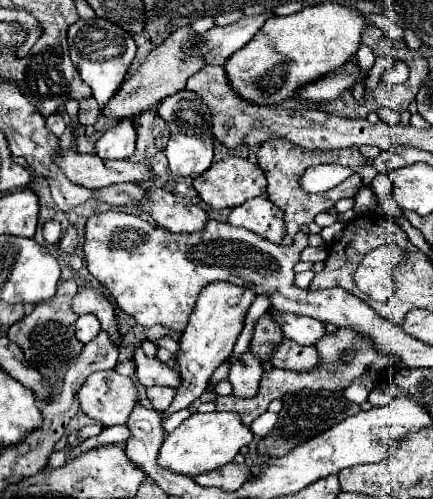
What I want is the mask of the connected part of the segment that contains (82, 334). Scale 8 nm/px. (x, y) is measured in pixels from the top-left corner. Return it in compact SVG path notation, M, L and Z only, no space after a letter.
M87 313L87 315L81 315L81 317L77 319L75 335L77 335L77 339L79 339L81 343L87 343L87 341L91 341L91 339L99 333L99 329L101 329L101 323L97 321L97 317L91 315L91 313Z

